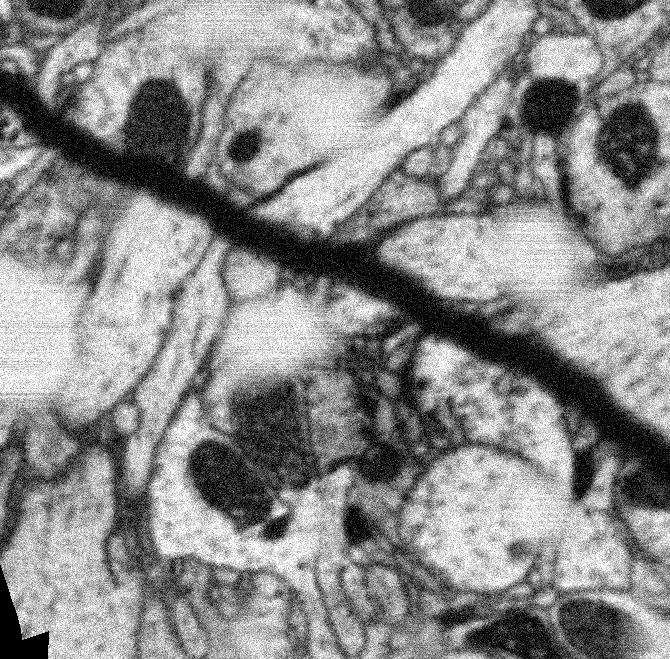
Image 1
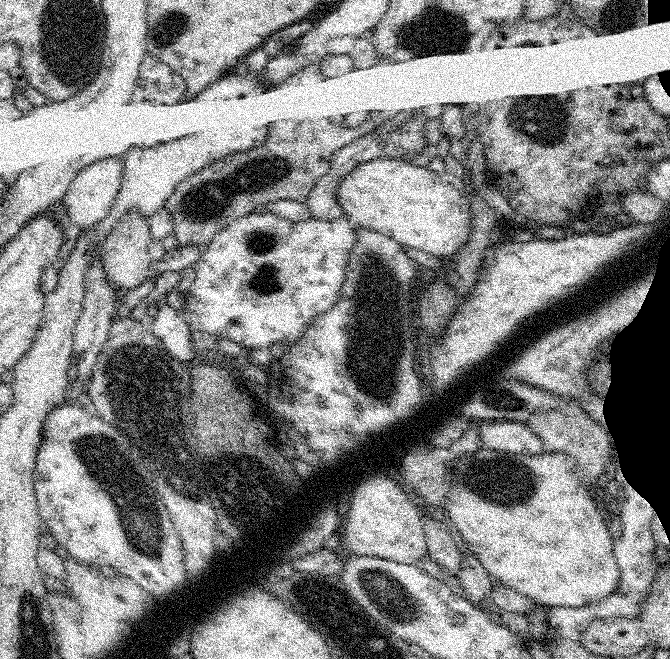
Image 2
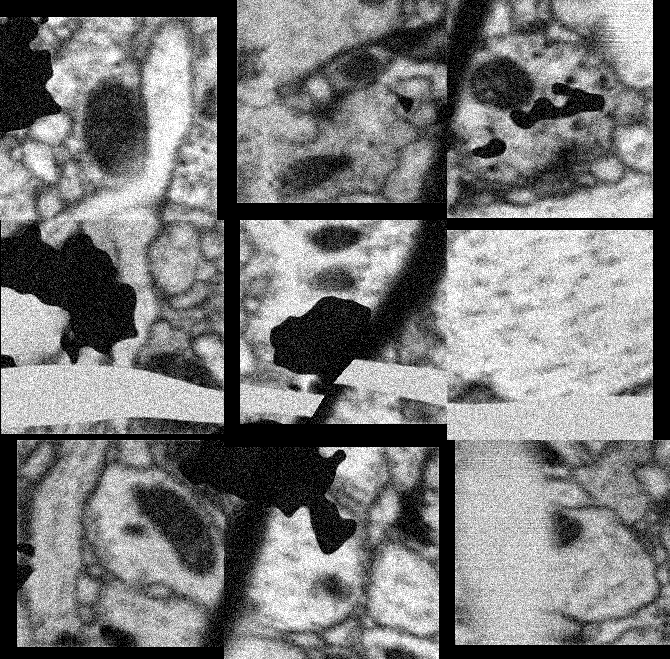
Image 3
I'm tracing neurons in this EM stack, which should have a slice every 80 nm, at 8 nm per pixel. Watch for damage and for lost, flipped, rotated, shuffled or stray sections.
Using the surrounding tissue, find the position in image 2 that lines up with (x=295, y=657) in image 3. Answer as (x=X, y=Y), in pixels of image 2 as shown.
(x=282, y=593)

